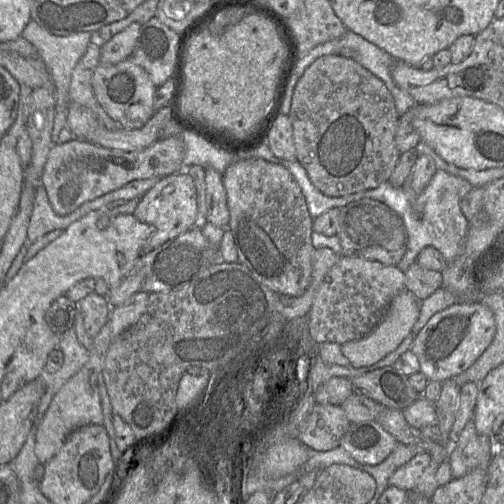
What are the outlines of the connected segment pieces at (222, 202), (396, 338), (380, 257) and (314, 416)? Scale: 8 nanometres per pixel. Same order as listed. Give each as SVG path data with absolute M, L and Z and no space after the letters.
M212 167L205 168L207 222L220 228L228 228L229 209L222 174Z
M404 289L391 301L380 323L365 337L341 344L341 352L354 368L370 366L394 351L411 332L420 315L421 302L416 296Z
M363 198L340 208L337 236L345 256L379 261L387 266L396 266L407 248L407 231L402 218L386 204Z
M316 403L297 438L309 449L330 450L339 446L349 425L340 405Z

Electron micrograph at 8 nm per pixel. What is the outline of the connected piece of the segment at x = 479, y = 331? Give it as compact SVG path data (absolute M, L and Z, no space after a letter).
M482 301L457 302L434 314L415 336L410 349L427 379L443 382L469 368L491 344L495 332L494 314Z

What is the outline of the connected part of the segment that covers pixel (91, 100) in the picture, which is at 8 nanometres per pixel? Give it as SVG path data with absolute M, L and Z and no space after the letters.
M90 42L72 71L68 103L89 109L104 128L115 131L122 127L106 113L95 97L92 87L92 77L99 64L100 48Z

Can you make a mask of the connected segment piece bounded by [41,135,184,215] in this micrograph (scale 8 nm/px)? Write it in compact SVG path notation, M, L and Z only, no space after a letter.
M181 135L161 137L141 151L126 152L110 149L92 141L75 138L66 143L55 143L48 154L41 184L45 187L53 210L59 215L66 215L76 210L83 203L114 191L127 183L153 177L165 177L183 171L184 142Z

